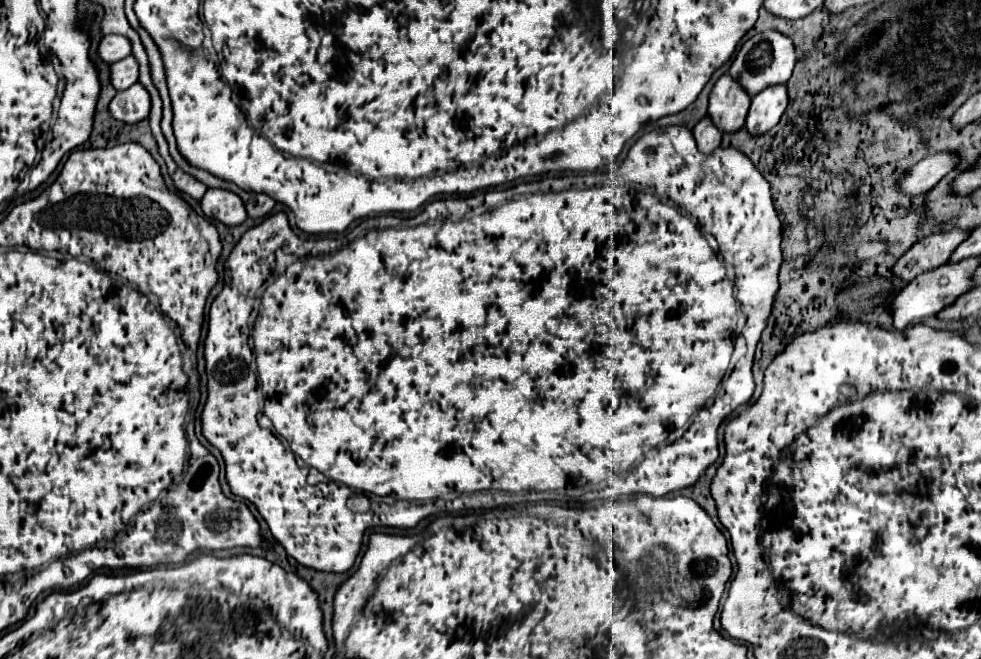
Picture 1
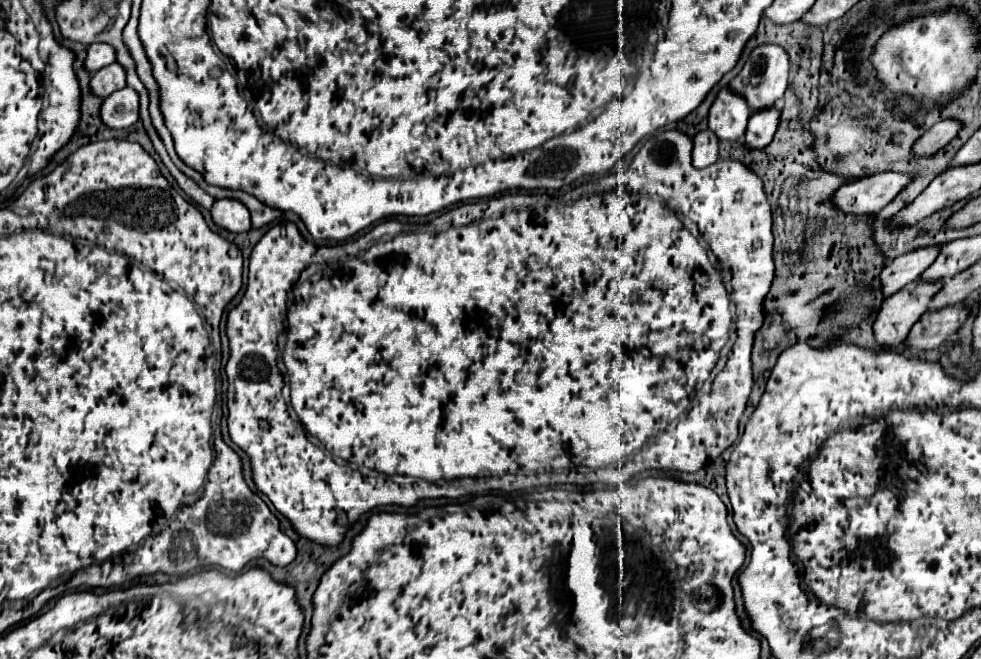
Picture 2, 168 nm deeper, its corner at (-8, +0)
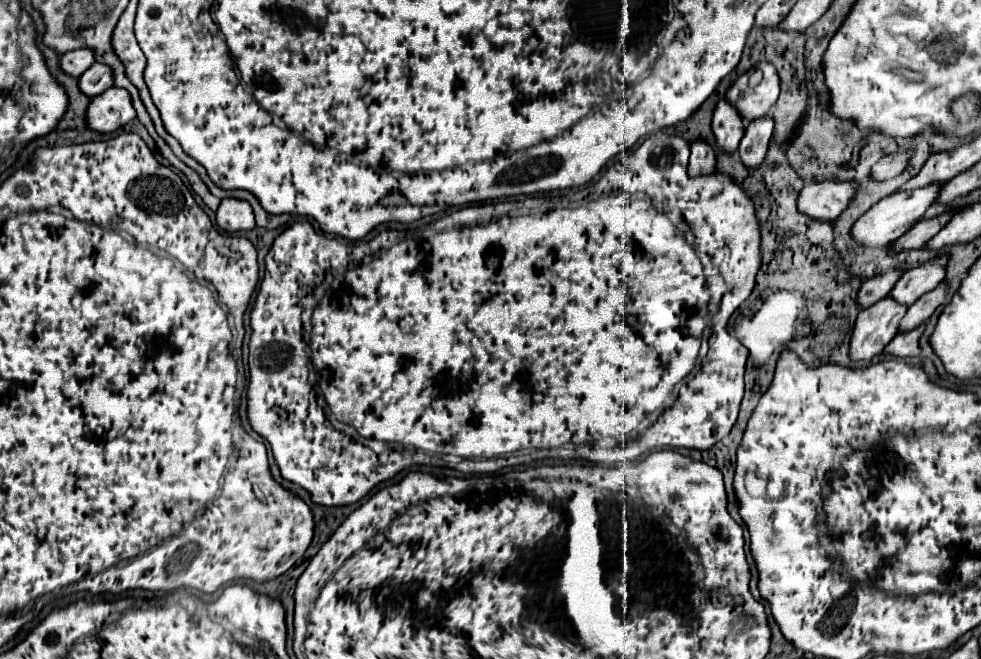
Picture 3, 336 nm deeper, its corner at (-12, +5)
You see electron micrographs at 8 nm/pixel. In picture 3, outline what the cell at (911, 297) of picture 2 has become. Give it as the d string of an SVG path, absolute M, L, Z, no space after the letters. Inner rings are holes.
M882 298L870 308L860 310L852 336L850 336L850 360L872 360L884 350L884 346L898 334L898 324L904 318L906 308L890 298Z

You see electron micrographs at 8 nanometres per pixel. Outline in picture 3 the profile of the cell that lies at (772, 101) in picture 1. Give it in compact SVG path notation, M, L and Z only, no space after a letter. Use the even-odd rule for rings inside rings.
M768 116L764 120L754 120L752 124L746 126L746 134L738 148L740 160L746 168L758 168L762 164L768 152L772 130L774 130L774 122Z

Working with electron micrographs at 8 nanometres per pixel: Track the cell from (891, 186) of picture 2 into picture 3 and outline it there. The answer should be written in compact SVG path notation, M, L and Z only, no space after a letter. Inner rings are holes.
M816 182L804 184L798 192L798 212L816 218L816 220L832 220L832 216L840 216L844 204L848 204L848 196L856 192L854 182Z

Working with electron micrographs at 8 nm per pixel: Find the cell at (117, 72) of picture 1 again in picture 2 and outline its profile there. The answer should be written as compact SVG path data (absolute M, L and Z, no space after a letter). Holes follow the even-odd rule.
M112 63L92 75L90 87L98 97L108 97L126 87L126 69L120 63Z

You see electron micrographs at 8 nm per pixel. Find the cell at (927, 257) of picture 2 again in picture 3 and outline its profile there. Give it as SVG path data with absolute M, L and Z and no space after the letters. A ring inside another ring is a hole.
M886 272L886 274L874 276L872 280L862 282L856 304L860 308L868 308L870 304L876 304L880 298L884 298L892 290L892 284L896 284L896 280L900 276L902 276L902 272Z

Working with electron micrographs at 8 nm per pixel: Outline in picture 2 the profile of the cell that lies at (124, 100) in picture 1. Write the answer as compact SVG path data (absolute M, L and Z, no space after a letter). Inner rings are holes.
M124 87L104 99L100 115L108 127L126 129L140 119L138 109L140 109L138 93L132 87Z

